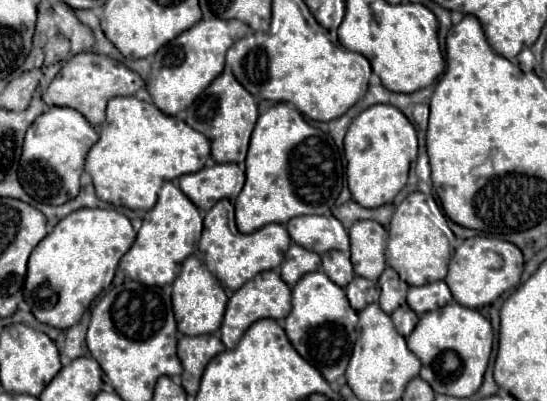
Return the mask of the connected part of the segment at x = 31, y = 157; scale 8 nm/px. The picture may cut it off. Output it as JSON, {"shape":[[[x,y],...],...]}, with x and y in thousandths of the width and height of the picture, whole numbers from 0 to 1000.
{"shape":[[[90,269],[49,324],[35,399],[35,454],[68,504],[108,514],[144,484],[144,444],[163,369],[181,349],[174,319],[130,269]]]}

